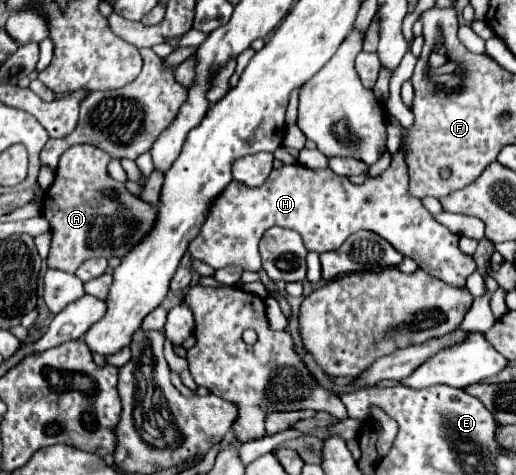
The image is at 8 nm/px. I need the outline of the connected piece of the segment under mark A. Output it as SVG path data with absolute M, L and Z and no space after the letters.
M73 145L61 155L59 167L55 171L55 181L45 191L45 197L43 197L43 215L49 219L51 233L53 233L51 251L47 257L47 263L51 269L63 269L67 273L75 273L77 267L89 257L105 257L105 259L125 257L153 229L157 219L157 207L133 195L125 187L125 183L111 179L107 173L109 161L111 157L95 145Z

